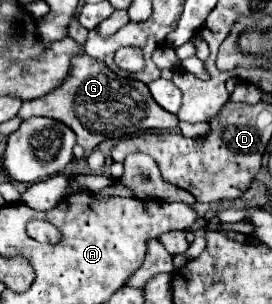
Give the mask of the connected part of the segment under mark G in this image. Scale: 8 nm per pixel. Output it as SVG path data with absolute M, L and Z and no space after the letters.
M75 56L71 60L71 72L65 80L65 86L57 88L57 92L51 92L49 96L23 102L19 116L23 120L31 116L49 116L55 120L61 120L73 132L77 134L77 144L83 146L83 150L91 152L107 138L123 138L125 134L135 134L145 130L175 130L179 126L179 120L175 114L163 110L153 96L149 94L149 88L133 80L129 76L117 76L111 72L101 60L95 60L91 56Z

